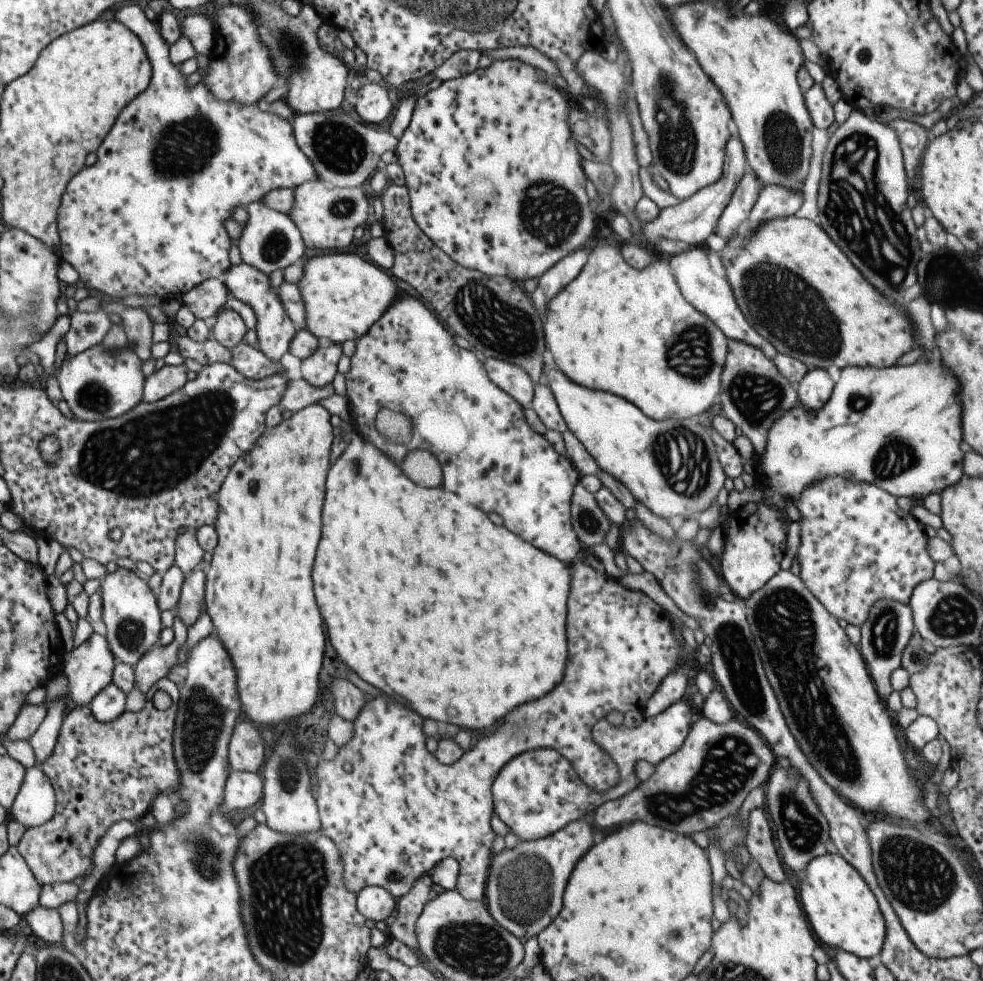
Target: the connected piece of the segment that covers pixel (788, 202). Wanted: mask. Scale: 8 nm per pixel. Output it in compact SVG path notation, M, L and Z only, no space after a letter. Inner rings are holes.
M779 185L761 187L745 222L747 233L763 221L795 214L801 202L803 202L803 191L799 189L791 190Z

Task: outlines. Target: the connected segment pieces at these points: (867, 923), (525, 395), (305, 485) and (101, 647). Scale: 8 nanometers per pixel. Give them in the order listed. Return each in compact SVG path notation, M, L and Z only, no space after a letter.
M826 853L814 858L804 867L804 874L798 897L802 911L817 938L829 947L874 961L884 943L884 920L875 895L860 874L838 853Z
M489 359L482 365L495 386L514 398L524 409L530 407L534 386L521 367L499 359Z
M311 403L292 413L290 418L283 419L277 426L265 428L253 448L248 453L243 453L230 466L217 495L217 516L213 526L217 542L211 554L207 556L209 568L204 573L204 609L219 634L219 640L223 642L225 650L229 652L229 656L233 660L233 666L237 672L236 693L242 706L242 717L249 719L259 728L275 726L281 722L286 723L291 718L294 719L304 712L309 712L317 690L319 690L317 674L319 674L321 660L323 660L325 634L323 634L321 616L319 616L319 610L317 610L317 604L315 604L315 598L311 592L309 570L311 570L311 562L313 562L313 554L315 554L315 546L317 546L319 530L321 530L319 514L321 514L321 502L323 502L323 482L325 482L325 474L329 470L327 458L329 458L331 440L333 440L332 427L329 423L330 416L329 412L319 403Z
M92 632L84 643L63 653L67 696L77 705L87 705L102 688L112 682L115 660L107 639Z

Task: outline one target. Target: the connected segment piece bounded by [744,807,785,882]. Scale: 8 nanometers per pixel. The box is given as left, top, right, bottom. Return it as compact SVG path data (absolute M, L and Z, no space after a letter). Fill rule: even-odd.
M756 807L748 812L744 846L751 858L761 867L765 877L769 877L773 882L785 880L773 832L763 807Z

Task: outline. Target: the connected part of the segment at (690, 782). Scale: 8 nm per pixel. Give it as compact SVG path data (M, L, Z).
M701 717L691 724L681 746L654 765L649 778L641 781L626 795L600 804L593 812L593 824L595 829L609 830L633 820L641 820L677 834L690 835L701 830L707 831L715 827L724 817L737 813L750 790L763 786L774 766L774 757L762 735L753 727L745 726L732 717L721 724Z

